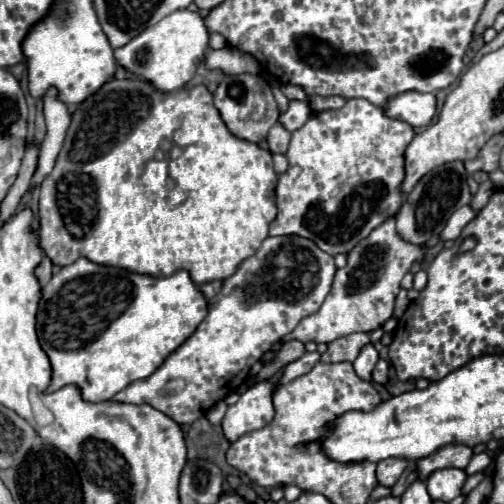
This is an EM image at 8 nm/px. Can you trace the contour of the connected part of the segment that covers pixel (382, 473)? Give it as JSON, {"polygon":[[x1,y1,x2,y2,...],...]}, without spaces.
{"polygon":[[388,457,388,461,380,461,378,471,376,471,380,485,392,487,398,481,398,477,402,475,402,471,406,469,406,465,408,465,408,461,400,459,400,457]]}

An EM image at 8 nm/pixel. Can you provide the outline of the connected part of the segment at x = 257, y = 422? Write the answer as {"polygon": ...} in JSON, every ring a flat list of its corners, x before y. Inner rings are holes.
{"polygon":[[260,381,246,393,242,393,234,405,228,407,222,419,222,431,230,443,242,437,244,433,262,429,272,421,272,391,274,385,270,381]]}

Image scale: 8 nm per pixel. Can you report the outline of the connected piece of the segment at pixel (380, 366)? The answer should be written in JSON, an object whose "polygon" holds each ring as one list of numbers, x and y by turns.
{"polygon":[[380,359,380,361,376,363,376,369,372,371,372,381,376,381,376,383,386,383,386,379,388,379,388,361]]}

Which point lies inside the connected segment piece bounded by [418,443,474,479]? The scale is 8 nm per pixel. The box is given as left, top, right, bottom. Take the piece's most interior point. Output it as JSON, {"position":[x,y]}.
{"position":[457,455]}

